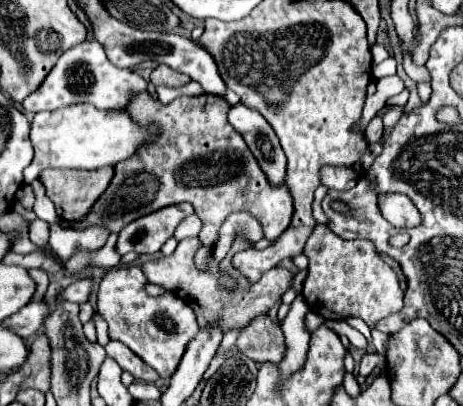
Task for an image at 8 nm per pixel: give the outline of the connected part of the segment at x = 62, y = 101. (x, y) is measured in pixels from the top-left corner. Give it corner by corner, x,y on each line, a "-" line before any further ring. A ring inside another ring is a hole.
85,41
71,51
65,51
65,55
59,57
57,65
53,71
47,75
45,83
37,89
37,93
29,95
21,105
25,111
39,113
55,107
65,107
65,105
75,105
75,103
91,103
99,109
125,109
129,95
147,89
147,81
133,73
131,69
117,69
107,59
103,45
97,41
-
97,63
107,69
97,69

